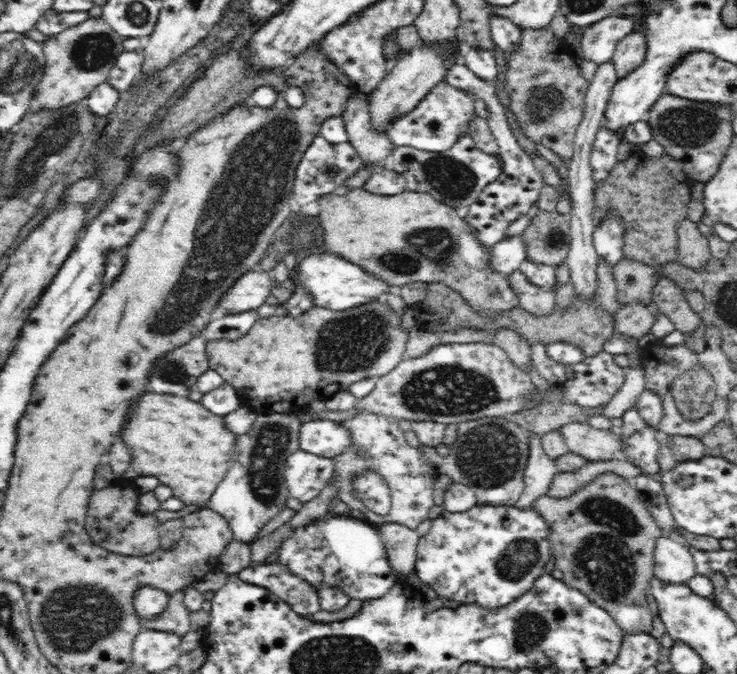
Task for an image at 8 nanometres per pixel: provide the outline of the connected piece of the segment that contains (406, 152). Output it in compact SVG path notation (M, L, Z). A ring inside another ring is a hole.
M464 132L462 138L455 141L454 146L444 152L426 152L411 147L395 147L392 154L388 156L386 169L399 173L407 181L406 189L410 192L426 193L452 209L463 211L477 200L486 186L491 185L502 176L503 162L496 155L480 151L470 132Z

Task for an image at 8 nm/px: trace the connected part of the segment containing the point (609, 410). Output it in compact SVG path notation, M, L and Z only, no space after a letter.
M642 363L638 367L626 369L623 385L616 391L616 394L609 400L602 412L602 415L608 417L610 422L612 422L612 418L622 416L628 408L637 404L640 394L645 390L643 372Z

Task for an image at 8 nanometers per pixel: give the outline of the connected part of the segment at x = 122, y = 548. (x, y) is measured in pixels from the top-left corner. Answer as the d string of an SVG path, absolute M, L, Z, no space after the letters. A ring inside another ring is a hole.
M118 483L102 489L95 489L88 500L85 515L85 529L91 541L116 554L142 557L156 552L160 548L160 522L154 513L140 513L138 506L139 492L132 487Z

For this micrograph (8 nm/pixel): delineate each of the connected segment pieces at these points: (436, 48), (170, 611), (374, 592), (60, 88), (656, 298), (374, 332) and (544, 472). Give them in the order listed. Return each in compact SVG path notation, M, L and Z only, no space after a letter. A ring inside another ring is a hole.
M456 35L453 39L441 43L438 41L422 42L408 53L402 53L398 60L391 64L388 74L371 92L368 108L375 130L385 133L385 124L390 119L414 110L416 105L431 92L431 89L445 80L447 70L458 58L458 52L463 53L463 51L461 37Z
M182 588L171 594L166 610L160 616L156 616L154 620L140 618L142 628L171 631L172 634L179 635L181 638L188 634L191 631L190 617L188 616L190 611L183 603L184 591L187 588Z
M334 516L330 520L316 520L304 528L296 528L280 546L278 554L278 562L310 583L316 592L325 586L336 588L350 598L372 601L383 597L392 586L398 584L396 571L388 562L383 539L365 519Z
M101 16L90 17L41 42L45 66L35 88L31 112L44 108L56 110L86 99L96 86L107 82L116 59L124 52L124 39L126 38L120 36Z
M662 276L652 290L651 306L666 313L675 324L675 328L688 337L694 334L700 319L689 306L685 293L685 290L680 289L672 279Z
M370 302L342 311L312 306L304 314L295 317L280 313L270 317L261 316L240 338L210 340L205 352L209 368L236 389L243 406L248 406L258 415L288 413L290 398L296 398L300 394L304 396L314 392L314 398L333 396L340 391L348 391L349 386L358 380L388 374L406 358L406 344L412 330L404 327L404 322L400 326L400 316L380 302Z
M530 436L530 458L523 472L525 487L519 501L515 504L516 508L524 510L532 507L536 498L546 495L550 482L558 473L555 461L548 458L543 446L540 446L540 438Z

